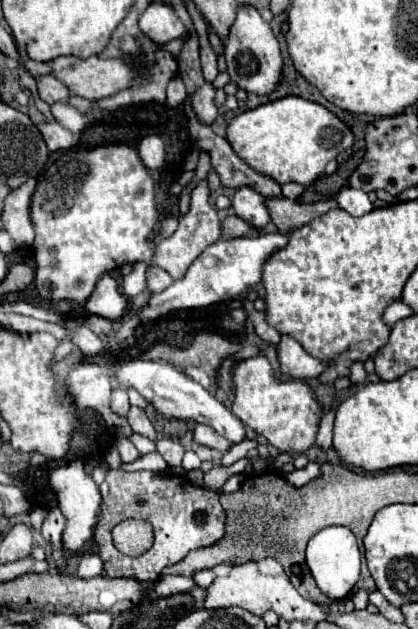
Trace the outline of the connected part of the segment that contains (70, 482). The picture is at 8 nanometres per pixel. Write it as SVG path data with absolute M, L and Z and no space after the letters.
M75 459L73 463L69 463L65 467L53 469L49 475L49 485L57 493L61 513L67 517L67 527L63 531L63 547L69 553L75 553L77 549L81 551L83 543L91 539L91 527L95 527L95 523L99 521L99 513L101 513L99 487L95 485L93 477L85 473L85 463L81 459Z

